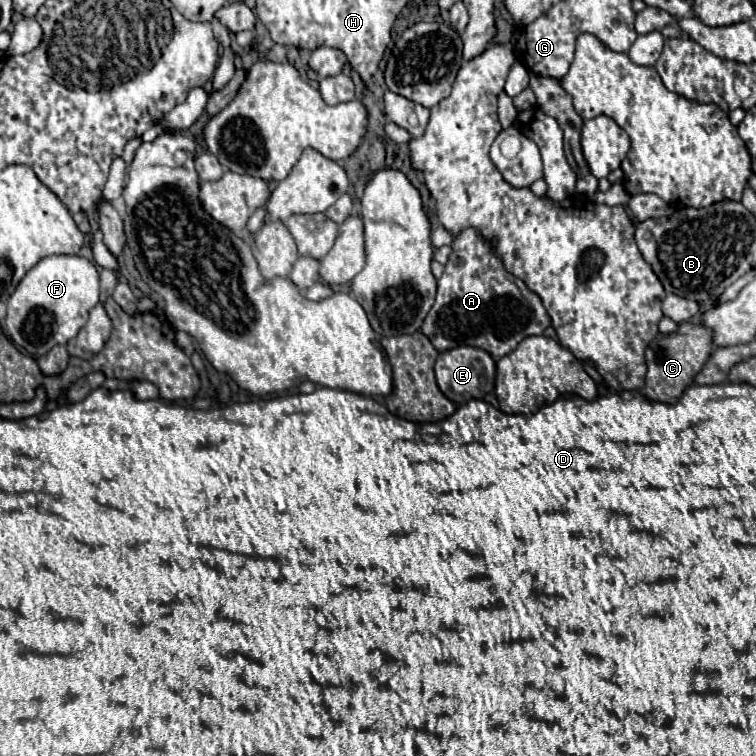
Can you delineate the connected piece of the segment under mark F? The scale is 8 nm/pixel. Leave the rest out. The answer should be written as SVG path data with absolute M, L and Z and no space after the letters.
M48 256L40 260L18 284L14 294L8 300L8 316L6 316L6 334L10 340L26 350L30 356L42 356L56 344L66 344L72 340L80 328L86 324L90 310L98 304L100 294L100 276L96 264L82 256Z

